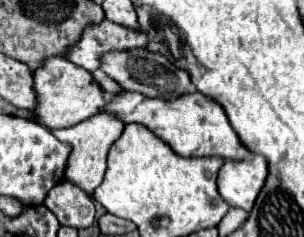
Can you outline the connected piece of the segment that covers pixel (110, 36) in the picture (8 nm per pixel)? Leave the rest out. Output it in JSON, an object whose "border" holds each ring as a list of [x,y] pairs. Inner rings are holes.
{"border":[[[105,19],[99,27],[87,27],[83,39],[65,55],[87,71],[95,71],[101,65],[101,57],[109,51],[129,51],[129,49],[147,49],[149,37],[143,31],[113,23]]]}

